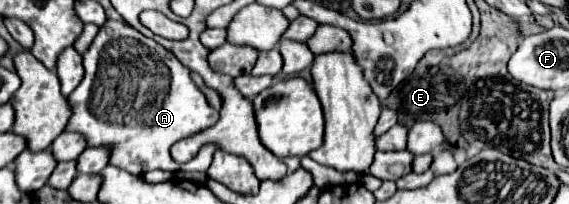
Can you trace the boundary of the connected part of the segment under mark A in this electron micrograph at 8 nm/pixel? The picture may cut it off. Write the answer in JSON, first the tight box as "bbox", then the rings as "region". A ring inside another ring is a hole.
{"bbox":[67,20,219,176],"region":[[[107,20],[83,54],[83,66],[85,78],[69,96],[73,108],[67,124],[69,132],[85,134],[89,146],[113,144],[111,164],[135,176],[149,170],[207,172],[215,146],[203,146],[197,158],[187,164],[173,162],[169,154],[177,140],[197,134],[219,120],[219,112],[207,104],[203,92],[191,82],[189,68],[169,50],[127,26],[127,22]]]}

